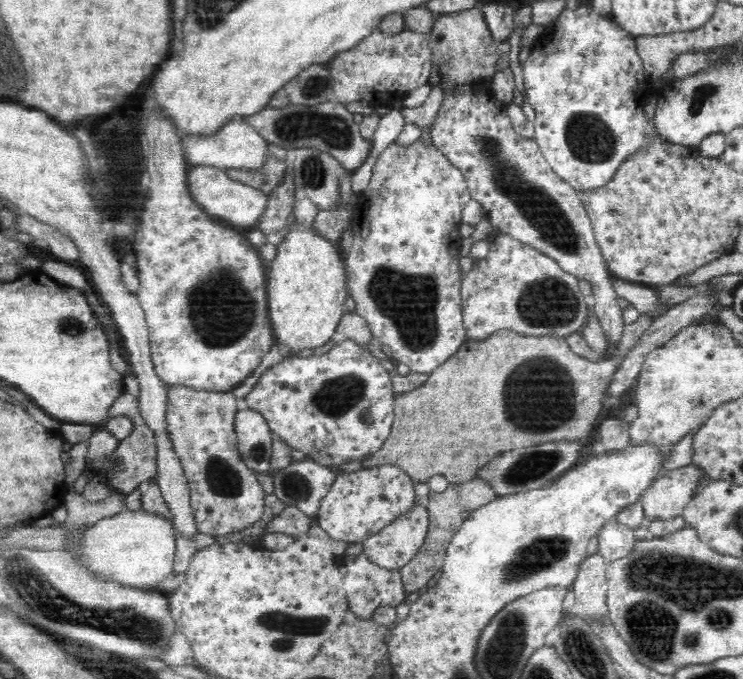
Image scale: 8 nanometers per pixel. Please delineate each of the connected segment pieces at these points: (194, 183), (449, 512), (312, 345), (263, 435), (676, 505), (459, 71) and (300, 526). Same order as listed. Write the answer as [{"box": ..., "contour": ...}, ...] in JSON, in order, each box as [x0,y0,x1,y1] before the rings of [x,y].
[{"box":[187,167,268,226],"contour":[[[191,167],[187,176],[189,193],[196,205],[210,216],[218,216],[219,221],[226,221],[234,226],[252,226],[264,215],[268,205],[268,195],[250,185],[231,179],[226,171],[216,167]]]},{"box":[399,477,499,595],"contour":[[[477,477],[464,483],[450,484],[441,494],[434,492],[429,494],[429,502],[426,506],[429,512],[429,528],[425,541],[411,561],[399,569],[402,583],[409,595],[417,595],[418,589],[426,585],[436,571],[442,568],[447,546],[452,536],[458,532],[460,524],[481,506],[496,500],[499,497],[496,493],[485,480]]]},{"box":[267,224,349,354],"contour":[[[297,224],[288,225],[291,230],[280,244],[276,244],[276,256],[272,260],[267,279],[267,299],[269,302],[269,317],[272,322],[273,336],[278,344],[286,347],[290,354],[323,353],[333,345],[334,330],[341,317],[348,311],[344,305],[349,297],[347,278],[345,277],[345,261],[340,248],[336,244],[327,242],[312,228],[304,229]]]},{"box":[235,408,272,474],"contour":[[[254,408],[240,410],[235,414],[235,433],[237,447],[244,461],[248,456],[256,462],[245,462],[254,472],[268,472],[271,474],[272,439],[270,425],[261,412]]]},{"box":[641,464,704,521],"contour":[[[694,464],[668,471],[641,494],[644,521],[668,520],[681,514],[704,478]]]},{"box":[428,8,502,88],"contour":[[[472,8],[454,15],[436,15],[430,33],[432,58],[428,84],[432,88],[454,88],[479,79],[491,79],[497,72],[495,68],[501,61],[502,54],[498,49],[498,42],[491,37],[482,10]]]},{"box":[265,506,316,539],"contour":[[[288,506],[269,521],[265,527],[265,533],[278,532],[278,534],[288,534],[298,539],[308,535],[312,522],[316,522],[313,517],[306,516],[295,506]]]}]

